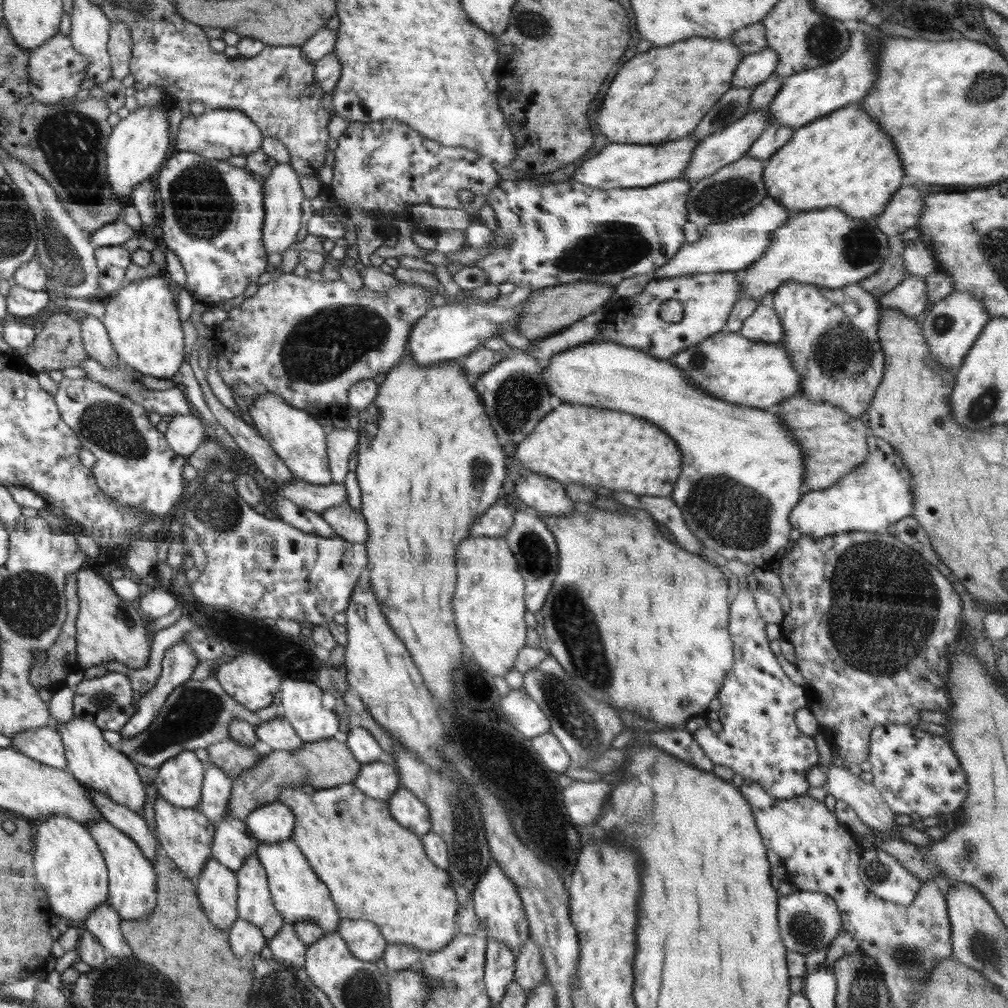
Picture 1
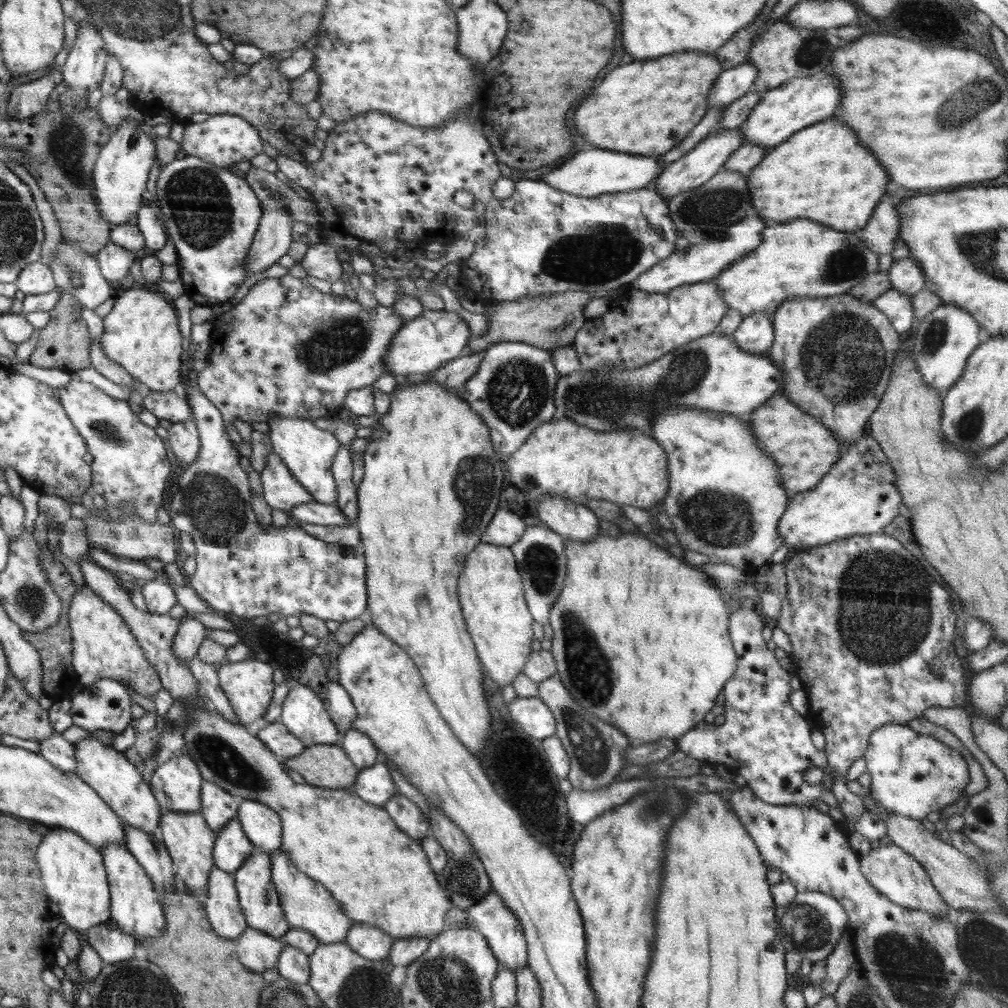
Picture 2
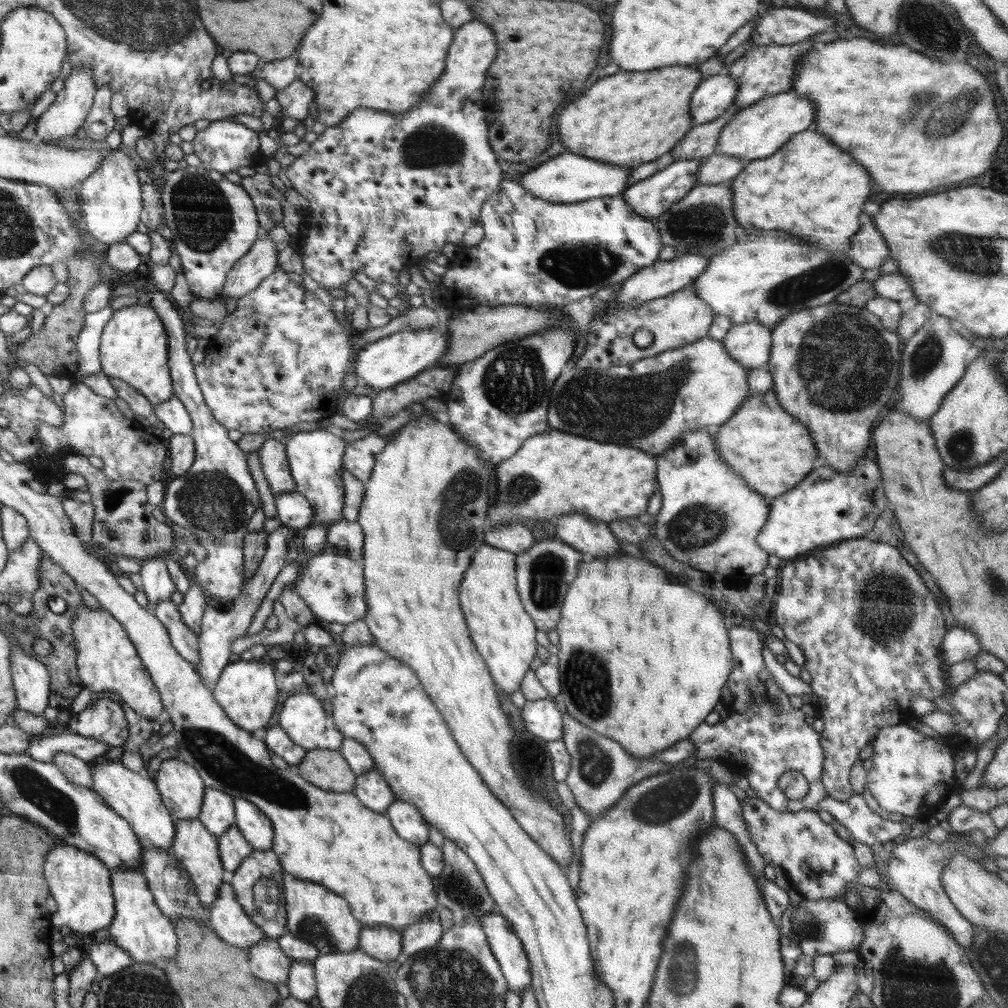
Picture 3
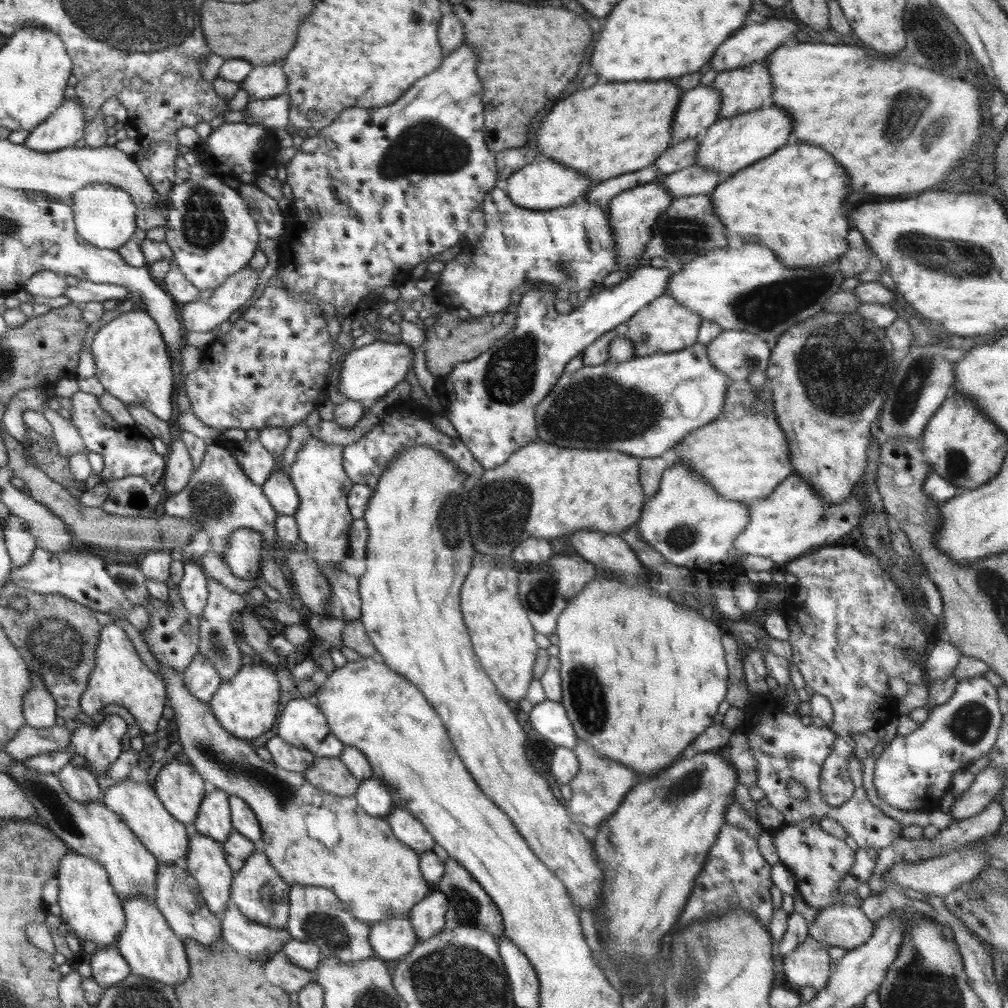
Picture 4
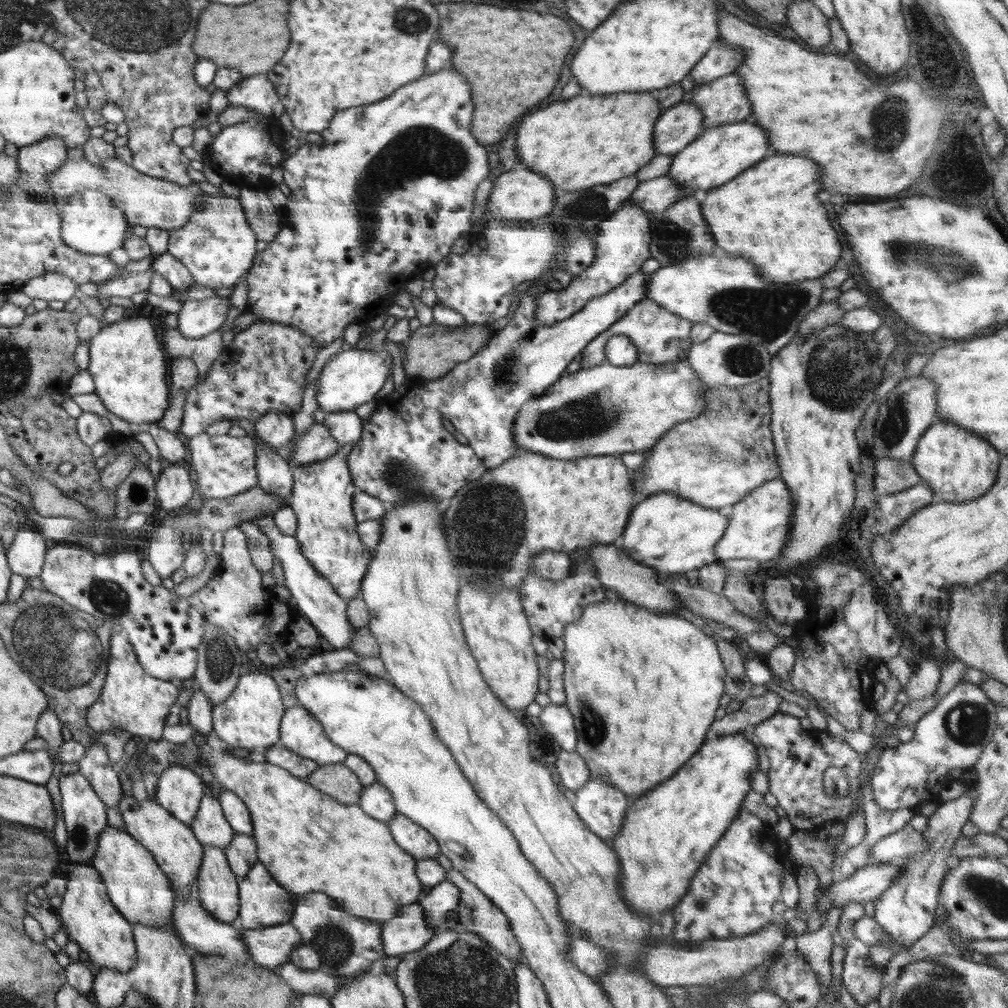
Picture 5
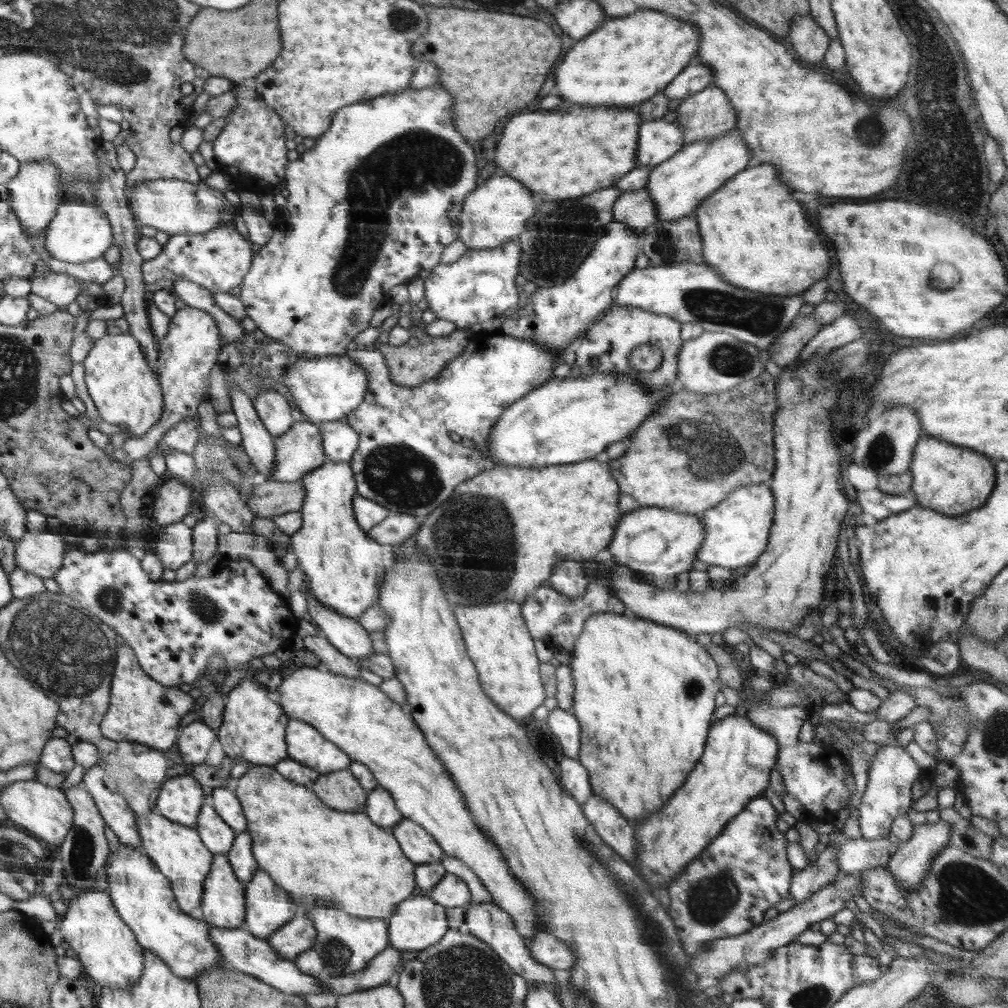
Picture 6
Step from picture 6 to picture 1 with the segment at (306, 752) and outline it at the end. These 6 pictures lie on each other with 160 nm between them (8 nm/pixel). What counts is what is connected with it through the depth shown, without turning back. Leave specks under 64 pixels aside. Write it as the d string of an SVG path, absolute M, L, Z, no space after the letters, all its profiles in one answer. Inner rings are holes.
M284 680L280 687L280 709L303 742L331 739L338 732L338 718L334 712L322 710L322 690L310 682Z

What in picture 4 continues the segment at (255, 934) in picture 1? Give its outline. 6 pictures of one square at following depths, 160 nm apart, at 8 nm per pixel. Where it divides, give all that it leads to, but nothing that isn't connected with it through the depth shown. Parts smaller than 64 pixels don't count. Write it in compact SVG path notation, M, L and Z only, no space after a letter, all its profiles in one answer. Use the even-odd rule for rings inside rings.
M282 951L273 954L270 960L264 962L263 967L268 980L286 992L298 992L304 985L316 980L315 972L292 964Z

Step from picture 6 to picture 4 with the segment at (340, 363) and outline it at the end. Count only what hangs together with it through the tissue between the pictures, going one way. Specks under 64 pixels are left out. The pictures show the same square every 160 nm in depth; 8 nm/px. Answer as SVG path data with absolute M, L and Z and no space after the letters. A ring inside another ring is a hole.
M376 340L373 343L348 352L342 362L337 387L348 400L374 402L392 390L400 381L404 381L408 370L412 368L412 347L406 343L390 343Z

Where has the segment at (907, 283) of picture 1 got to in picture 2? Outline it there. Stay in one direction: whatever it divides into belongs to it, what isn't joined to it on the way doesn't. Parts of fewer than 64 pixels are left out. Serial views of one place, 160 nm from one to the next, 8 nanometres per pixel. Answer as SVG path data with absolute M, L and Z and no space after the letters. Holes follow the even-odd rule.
M890 289L875 298L872 305L888 317L896 332L901 333L906 332L914 322L915 316L910 298L910 295L903 295Z

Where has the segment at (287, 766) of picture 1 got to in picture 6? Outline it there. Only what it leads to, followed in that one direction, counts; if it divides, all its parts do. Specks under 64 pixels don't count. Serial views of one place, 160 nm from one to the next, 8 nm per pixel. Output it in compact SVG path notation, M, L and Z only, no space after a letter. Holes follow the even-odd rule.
M348 769L322 774L309 787L330 808L346 812L366 811L368 791Z

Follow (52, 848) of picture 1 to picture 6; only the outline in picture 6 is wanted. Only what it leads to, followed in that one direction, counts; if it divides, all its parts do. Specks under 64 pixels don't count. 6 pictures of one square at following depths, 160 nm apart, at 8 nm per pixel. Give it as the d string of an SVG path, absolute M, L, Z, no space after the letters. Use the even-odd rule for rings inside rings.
M89 889L78 896L72 895L61 906L64 919L58 932L78 954L86 974L102 988L123 988L131 990L139 982L145 970L144 948L136 940L135 933L119 916L118 909L108 893Z

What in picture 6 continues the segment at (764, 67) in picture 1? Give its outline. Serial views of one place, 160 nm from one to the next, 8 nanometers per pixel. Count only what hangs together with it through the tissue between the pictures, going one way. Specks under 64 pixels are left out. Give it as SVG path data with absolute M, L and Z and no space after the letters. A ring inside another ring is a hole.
M664 119L642 122L638 137L638 167L656 167L678 153L683 146L683 132L677 122Z

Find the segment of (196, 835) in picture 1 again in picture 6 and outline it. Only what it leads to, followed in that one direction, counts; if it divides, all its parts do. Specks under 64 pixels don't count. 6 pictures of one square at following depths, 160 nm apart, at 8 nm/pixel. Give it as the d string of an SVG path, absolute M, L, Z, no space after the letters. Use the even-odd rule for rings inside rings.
M214 854L215 860L211 872L205 880L204 895L202 902L202 921L218 928L238 928L244 925L247 917L246 886L235 875L226 854Z

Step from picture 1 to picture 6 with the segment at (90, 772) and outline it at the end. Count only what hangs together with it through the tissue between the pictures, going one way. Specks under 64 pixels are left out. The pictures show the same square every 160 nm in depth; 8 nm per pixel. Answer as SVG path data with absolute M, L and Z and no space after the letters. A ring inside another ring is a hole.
M154 810L136 814L136 816L142 851L151 857L151 860L159 867L159 871L171 881L175 900L179 903L182 912L190 915L194 908L202 906L205 880L211 872L215 860L214 853L203 843L202 837L195 827L168 820L168 817L162 816Z

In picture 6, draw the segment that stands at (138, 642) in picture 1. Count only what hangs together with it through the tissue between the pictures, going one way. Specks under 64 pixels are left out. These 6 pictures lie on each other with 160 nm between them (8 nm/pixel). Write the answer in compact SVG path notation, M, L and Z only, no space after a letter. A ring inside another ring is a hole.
M128 644L120 647L116 659L116 673L112 681L110 711L101 721L102 733L115 741L132 741L145 744L150 749L166 751L177 742L180 720L194 710L194 698L178 690L176 686L162 686L148 676L139 665L135 650Z

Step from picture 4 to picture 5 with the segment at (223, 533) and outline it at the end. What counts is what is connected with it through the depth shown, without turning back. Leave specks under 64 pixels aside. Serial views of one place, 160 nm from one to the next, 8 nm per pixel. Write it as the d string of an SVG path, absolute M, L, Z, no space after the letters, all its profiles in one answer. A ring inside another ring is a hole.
M273 514L259 516L259 518L256 518L256 522L259 524L261 531L269 538L272 554L279 558L282 563L285 585L291 592L290 600L293 601L295 609L335 649L346 649L350 645L350 641L352 641L352 635L354 635L355 630L347 617L347 601L340 598L332 584L323 576L319 576L318 572L314 570L310 561L301 553L300 543L294 540L294 537L279 531L273 521Z

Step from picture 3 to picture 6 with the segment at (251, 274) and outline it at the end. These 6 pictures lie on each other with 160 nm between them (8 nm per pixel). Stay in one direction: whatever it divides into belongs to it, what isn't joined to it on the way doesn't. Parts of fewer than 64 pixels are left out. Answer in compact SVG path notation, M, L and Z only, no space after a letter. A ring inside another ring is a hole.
M185 307L178 309L171 317L167 335L158 341L157 373L160 375L160 386L164 391L165 411L159 423L146 435L126 438L121 447L128 454L126 461L134 462L146 458L164 438L168 429L176 426L183 418L194 417L198 414L198 406L204 398L204 390L210 386L210 380L200 380L200 378L208 378L212 366L218 362L218 350L220 350L218 331L215 317L210 312L200 309ZM186 370L198 370L198 372L186 372Z

